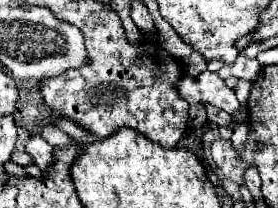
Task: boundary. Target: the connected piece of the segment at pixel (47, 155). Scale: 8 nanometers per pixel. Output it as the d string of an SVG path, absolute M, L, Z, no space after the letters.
M32 135L28 145L26 145L26 153L30 153L34 157L34 163L42 169L48 171L50 163L54 161L54 147L48 145L40 135Z

